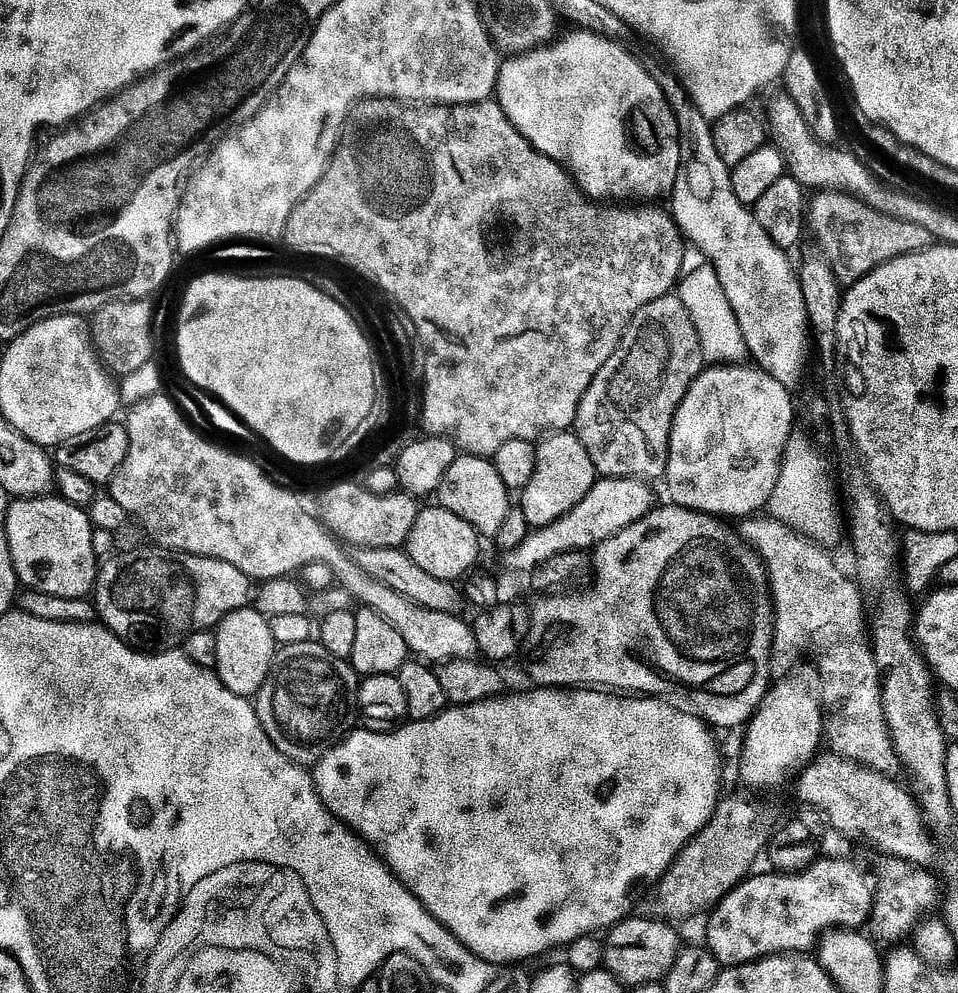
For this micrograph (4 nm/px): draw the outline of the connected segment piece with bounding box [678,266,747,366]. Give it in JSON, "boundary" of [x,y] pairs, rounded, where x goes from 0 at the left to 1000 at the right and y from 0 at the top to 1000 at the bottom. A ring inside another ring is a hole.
{"boundary":[[[742,268],[719,274],[709,283],[708,297],[712,308],[720,312],[720,320],[724,324],[724,332],[729,332],[729,340],[733,344],[733,356],[740,368],[763,368],[778,362],[780,348],[770,321],[763,311],[762,301],[758,298],[754,284]]]}

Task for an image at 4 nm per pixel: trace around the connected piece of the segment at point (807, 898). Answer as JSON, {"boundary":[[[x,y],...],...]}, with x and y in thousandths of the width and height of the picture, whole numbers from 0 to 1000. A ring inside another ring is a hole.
{"boundary":[[[853,865],[852,869],[844,872],[840,878],[828,878],[826,880],[805,880],[806,882],[789,882],[777,887],[769,892],[760,902],[746,913],[747,919],[743,922],[743,927],[739,931],[739,947],[737,953],[742,956],[743,960],[749,965],[749,969],[756,975],[769,975],[771,971],[786,971],[789,967],[797,967],[801,963],[813,963],[820,959],[834,959],[836,961],[844,958],[843,954],[851,952],[856,944],[865,935],[876,933],[878,935],[901,936],[907,930],[910,921],[910,911],[914,909],[916,899],[915,887],[910,887],[896,871],[889,866],[860,866]]]}

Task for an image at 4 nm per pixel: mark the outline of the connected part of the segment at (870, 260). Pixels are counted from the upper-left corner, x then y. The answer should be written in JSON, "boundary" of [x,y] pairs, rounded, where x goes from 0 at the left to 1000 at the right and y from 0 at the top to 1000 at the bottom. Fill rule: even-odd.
{"boundary":[[[856,191],[847,198],[841,222],[846,234],[852,237],[855,257],[865,273],[878,287],[888,288],[901,278],[906,278],[921,266],[928,266],[938,258],[960,254],[974,245],[971,232],[954,228],[954,224],[944,224],[912,211],[891,195],[876,191]]]}

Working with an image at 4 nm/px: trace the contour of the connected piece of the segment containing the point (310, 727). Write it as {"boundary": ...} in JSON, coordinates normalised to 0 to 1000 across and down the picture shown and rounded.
{"boundary":[[[334,647],[296,651],[291,654],[290,661],[286,673],[288,694],[284,697],[284,717],[275,718],[276,734],[284,750],[297,763],[314,771],[329,771],[348,749],[359,744],[368,732],[366,729],[374,725],[373,697],[376,696],[377,682],[362,664],[344,659]]]}

